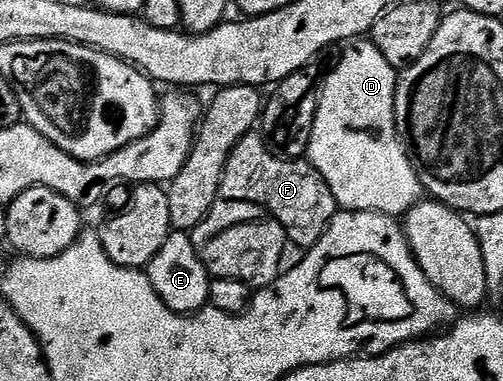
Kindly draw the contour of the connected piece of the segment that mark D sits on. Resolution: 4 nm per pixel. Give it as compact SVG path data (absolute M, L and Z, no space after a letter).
M363 39L346 46L339 63L326 74L325 85L318 98L315 123L307 152L308 162L327 181L340 210L377 211L393 218L404 216L422 202L425 190L410 161L404 140L397 130L394 101L397 99L397 69L383 57L372 41Z

